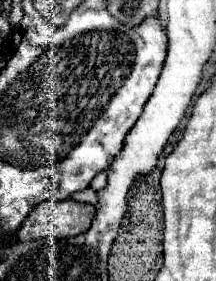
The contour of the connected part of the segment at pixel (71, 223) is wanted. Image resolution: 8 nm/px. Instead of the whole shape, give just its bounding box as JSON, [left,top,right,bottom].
[16,199,96,241]

